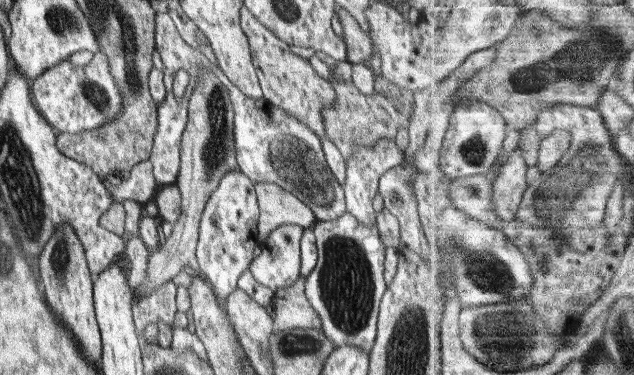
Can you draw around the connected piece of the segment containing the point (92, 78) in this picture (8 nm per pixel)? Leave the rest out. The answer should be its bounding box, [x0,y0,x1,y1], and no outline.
[30,51,124,134]

